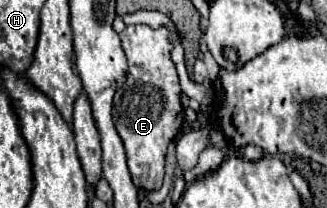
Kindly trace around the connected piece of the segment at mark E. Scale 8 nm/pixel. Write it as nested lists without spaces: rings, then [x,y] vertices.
[[[131,24],[119,34],[123,52],[129,62],[127,80],[113,98],[113,122],[125,144],[127,164],[137,188],[147,192],[159,190],[165,174],[167,146],[175,140],[181,130],[185,112],[181,106],[181,86],[171,60],[173,44],[169,40],[169,28],[159,26],[157,30],[147,24]]]

